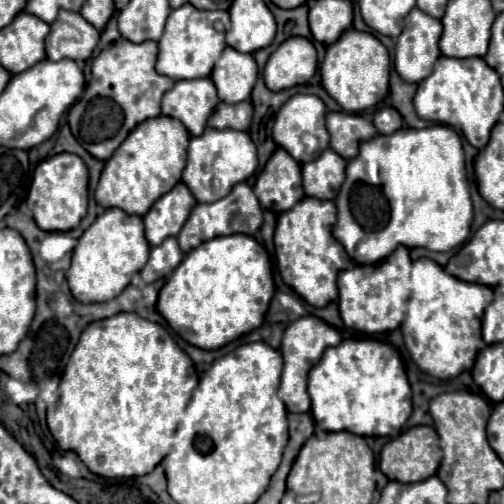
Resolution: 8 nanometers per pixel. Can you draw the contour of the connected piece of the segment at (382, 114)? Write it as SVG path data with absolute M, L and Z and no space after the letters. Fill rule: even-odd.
M383 107L383 109L379 109L379 111L375 113L373 123L375 123L377 131L383 133L383 135L389 135L389 133L393 133L393 131L397 131L397 129L403 127L403 119L401 119L399 111L393 109L393 107Z

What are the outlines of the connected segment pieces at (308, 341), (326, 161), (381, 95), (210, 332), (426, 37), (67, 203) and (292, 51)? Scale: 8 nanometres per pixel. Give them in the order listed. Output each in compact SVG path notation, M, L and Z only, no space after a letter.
M311 315L293 321L285 329L285 335L283 335L283 341L281 341L281 355L285 359L285 367L283 367L283 373L281 373L279 399L285 403L289 413L309 413L311 401L309 401L309 393L307 393L307 375L309 375L311 367L315 363L319 363L325 349L335 347L337 343L341 343L339 331L333 329L331 325L327 325L325 321L311 317Z
M325 149L315 161L303 165L303 189L307 197L335 199L345 181L345 159Z
M347 29L339 41L327 47L321 63L321 83L325 91L349 113L359 113L383 101L389 93L389 53L371 33Z
M249 235L215 237L211 241L201 243L199 247L185 255L185 259L173 271L171 279L159 291L157 311L165 317L169 327L187 343L209 351L219 349L235 341L237 337L251 333L263 323L263 315L269 309L269 303L275 293L272 270L269 254L253 237Z
M417 7L405 17L405 27L395 47L395 69L403 81L419 83L429 77L433 63L441 55L437 45L441 33L441 21L429 17Z
M59 153L41 161L27 195L27 207L31 209L35 223L43 231L71 231L79 227L79 221L87 213L87 179L89 173L85 163L73 153Z
M289 37L271 53L263 79L271 91L305 85L317 71L317 53L309 39Z

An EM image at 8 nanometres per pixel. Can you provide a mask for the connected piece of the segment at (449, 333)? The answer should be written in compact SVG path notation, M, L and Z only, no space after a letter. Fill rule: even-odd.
M423 257L423 259L417 259L415 261L411 259L411 269L409 269L409 283L407 283L407 289L409 289L409 297L405 299L405 317L403 317L403 323L401 323L397 329L393 330L398 330L402 333L405 347L407 347L407 351L409 351L413 363L415 363L423 373L427 373L427 375L431 375L431 377L437 377L437 379L451 379L451 377L457 377L457 375L463 373L463 371L469 371L475 363L479 350L483 345L486 345L484 344L484 341L481 341L481 319L483 319L483 313L485 313L485 307L490 305L491 301L493 301L493 291L491 291L491 287L477 285L477 283L465 283L465 281L459 281L457 277L445 273L443 267L437 265L435 261Z

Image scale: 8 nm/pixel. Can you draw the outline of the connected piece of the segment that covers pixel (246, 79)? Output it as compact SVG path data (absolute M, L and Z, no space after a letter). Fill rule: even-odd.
M225 47L211 79L223 103L241 103L249 99L253 83L257 81L257 63L253 55Z

